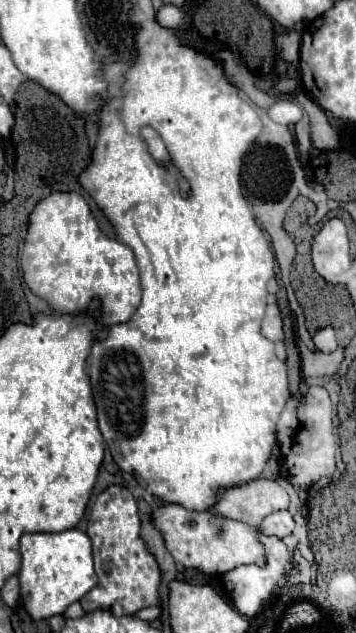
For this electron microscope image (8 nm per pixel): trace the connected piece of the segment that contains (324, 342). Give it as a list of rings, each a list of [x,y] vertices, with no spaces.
[[[323,327],[323,329],[319,329],[319,331],[313,335],[313,339],[315,339],[317,349],[323,351],[323,353],[333,353],[333,351],[337,349],[335,331],[333,331],[331,327]]]

